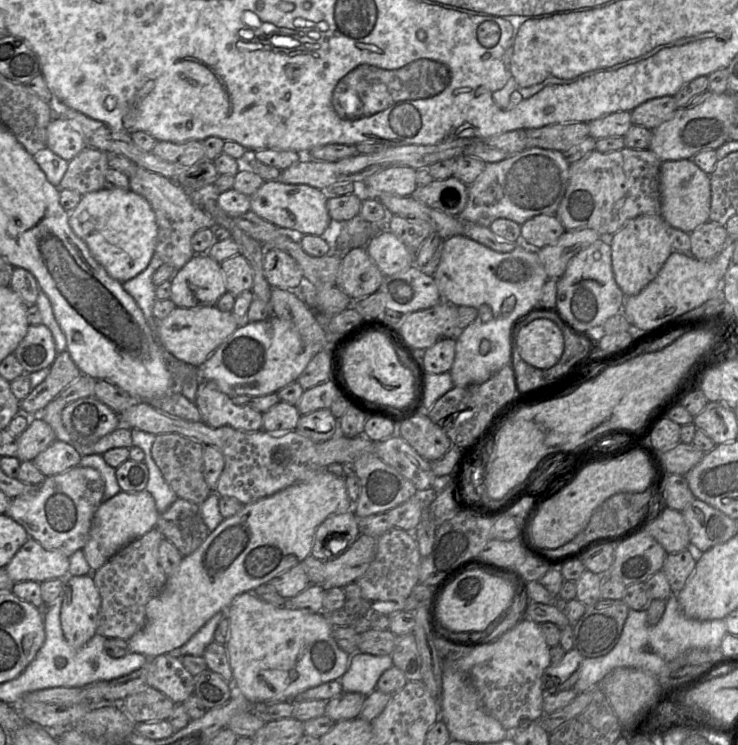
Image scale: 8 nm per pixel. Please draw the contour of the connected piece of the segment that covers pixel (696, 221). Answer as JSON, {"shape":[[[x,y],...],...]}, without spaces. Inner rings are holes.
{"shape":[[[692,159],[670,160],[660,166],[660,215],[670,227],[690,233],[709,221],[710,177]]]}

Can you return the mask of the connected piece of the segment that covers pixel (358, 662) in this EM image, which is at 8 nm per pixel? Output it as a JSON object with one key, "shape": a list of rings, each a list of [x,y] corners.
{"shape":[[[356,652],[350,658],[346,672],[339,679],[344,692],[359,692],[364,696],[376,689],[381,674],[394,666],[391,655]]]}

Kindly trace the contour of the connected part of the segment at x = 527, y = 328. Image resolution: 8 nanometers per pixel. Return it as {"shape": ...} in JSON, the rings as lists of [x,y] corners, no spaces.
{"shape":[[[538,318],[528,324],[515,325],[513,328],[513,351],[514,349],[530,366],[549,369],[560,360],[563,354],[564,337],[555,322],[547,318]]]}

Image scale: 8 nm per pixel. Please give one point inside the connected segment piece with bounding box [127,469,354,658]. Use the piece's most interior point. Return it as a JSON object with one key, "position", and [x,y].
{"position":[269,536]}

